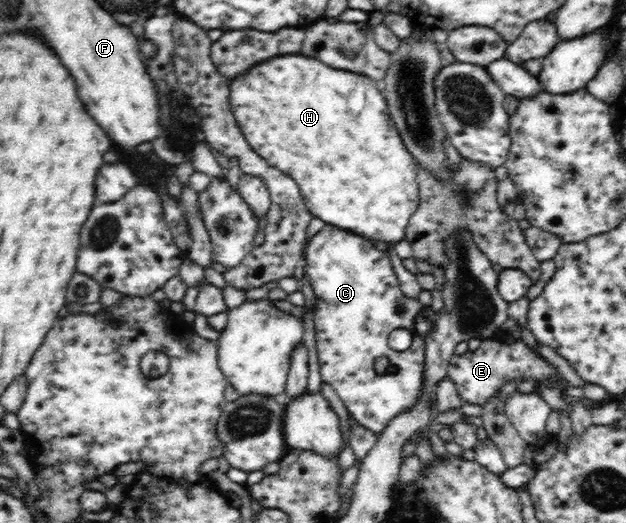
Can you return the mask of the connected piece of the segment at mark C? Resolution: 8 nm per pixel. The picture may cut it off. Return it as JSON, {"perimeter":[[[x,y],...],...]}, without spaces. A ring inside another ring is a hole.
{"perimeter":[[[324,225],[308,242],[305,248],[304,268],[316,300],[312,309],[321,380],[334,388],[355,422],[369,428],[378,436],[388,421],[406,409],[411,409],[421,395],[425,339],[416,337],[406,352],[392,350],[387,340],[390,332],[397,328],[405,328],[416,335],[414,320],[424,306],[418,299],[404,295],[386,251],[374,247],[372,240],[346,229],[338,229],[334,225]],[[380,357],[386,357],[392,362],[392,372],[388,376],[380,376],[374,370],[375,360]]]}

